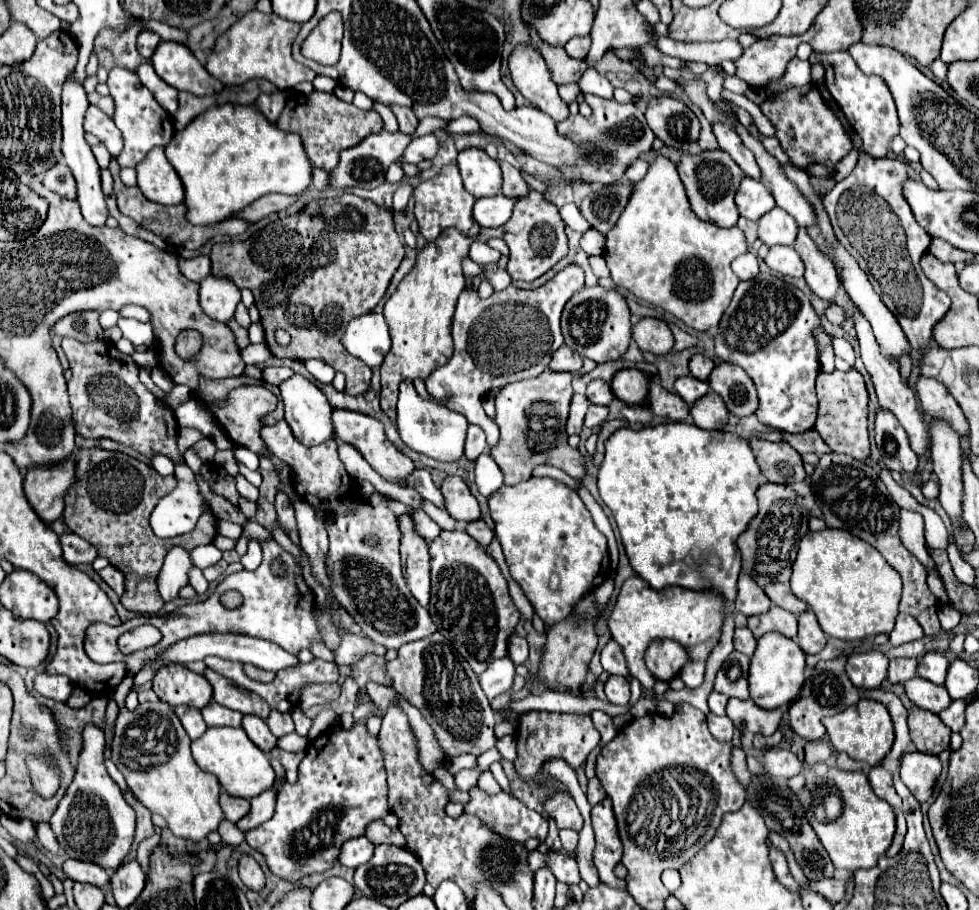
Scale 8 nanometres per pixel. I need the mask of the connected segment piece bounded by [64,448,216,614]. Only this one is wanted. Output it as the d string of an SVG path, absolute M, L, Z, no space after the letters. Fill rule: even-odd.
M104 448L78 450L76 460L76 482L66 496L66 526L98 548L98 556L108 558L110 564L124 574L126 590L120 596L120 602L126 610L138 614L160 612L164 600L158 592L156 578L164 556L174 546L182 546L190 552L196 546L210 544L216 536L214 514L208 510L202 512L196 528L190 534L162 540L152 534L150 514L156 508L156 502L176 488L176 476L160 476L150 464L144 464L124 452L112 452Z

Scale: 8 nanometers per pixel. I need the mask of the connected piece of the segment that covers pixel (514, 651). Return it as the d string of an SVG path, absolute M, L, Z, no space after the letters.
M511 635L510 644L508 644L508 654L510 654L510 660L514 664L524 664L529 655L528 642L522 636Z

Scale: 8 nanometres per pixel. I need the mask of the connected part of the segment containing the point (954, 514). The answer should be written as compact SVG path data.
M928 418L930 432L932 432L932 446L930 446L930 460L934 472L940 480L940 504L950 516L952 522L962 522L962 452L960 452L960 436L948 428L948 424L940 424L940 420Z

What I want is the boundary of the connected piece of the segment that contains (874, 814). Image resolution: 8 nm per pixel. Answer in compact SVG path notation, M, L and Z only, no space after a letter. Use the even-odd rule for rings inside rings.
M828 768L826 774L830 778L830 788L834 788L838 798L842 800L840 816L830 820L824 810L818 810L816 804L802 804L808 822L812 824L814 832L818 834L822 846L830 854L830 860L836 868L844 868L848 872L854 872L858 868L874 868L878 864L878 858L888 850L896 830L892 806L874 794L862 770L846 772L838 768Z

